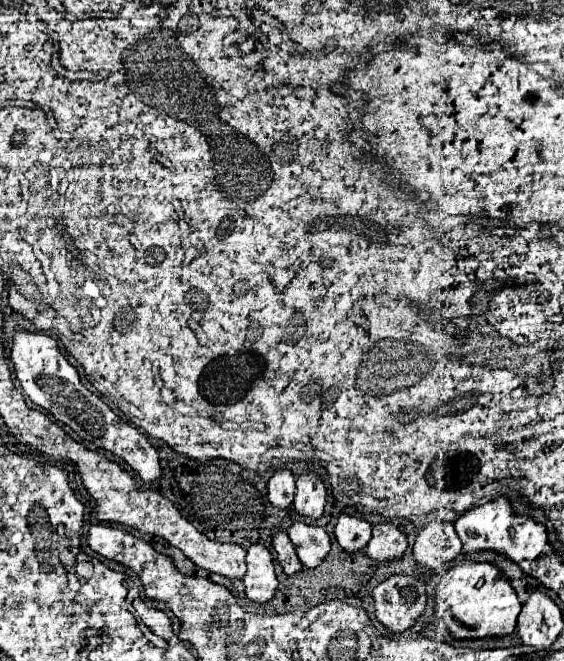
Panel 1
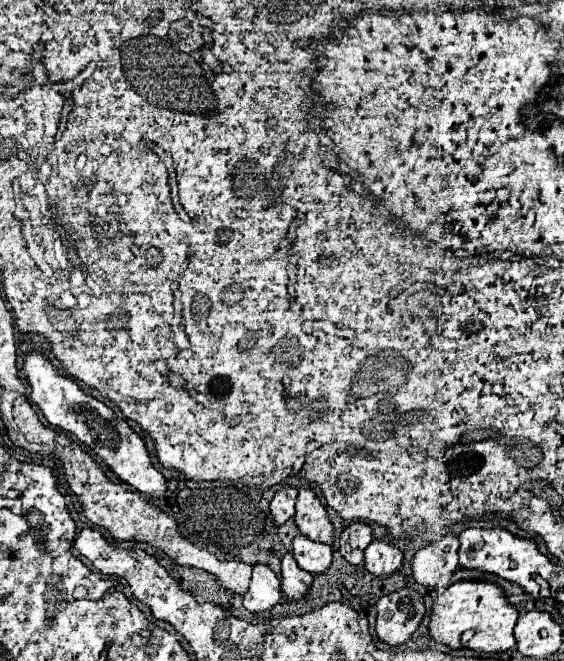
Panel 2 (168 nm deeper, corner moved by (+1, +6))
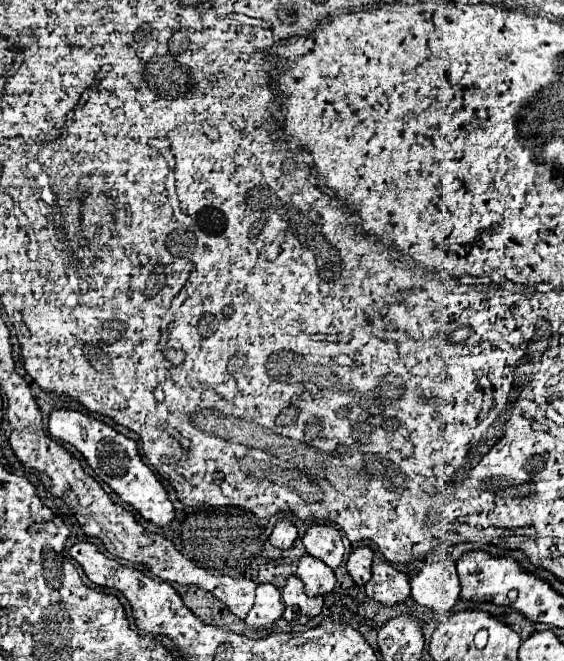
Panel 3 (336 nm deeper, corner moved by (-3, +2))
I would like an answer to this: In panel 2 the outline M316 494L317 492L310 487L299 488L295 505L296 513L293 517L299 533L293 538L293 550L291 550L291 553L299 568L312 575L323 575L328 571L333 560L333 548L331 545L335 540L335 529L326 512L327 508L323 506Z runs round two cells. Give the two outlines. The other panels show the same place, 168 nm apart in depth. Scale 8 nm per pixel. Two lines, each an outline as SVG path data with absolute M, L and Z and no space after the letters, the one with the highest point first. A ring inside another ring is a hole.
M310 487L299 488L294 523L299 534L313 542L332 545L335 540L335 529L326 512L327 508L316 494L317 492Z
M298 533L293 538L291 553L299 568L312 575L323 575L332 563L332 549L331 545L313 542L313 540Z

